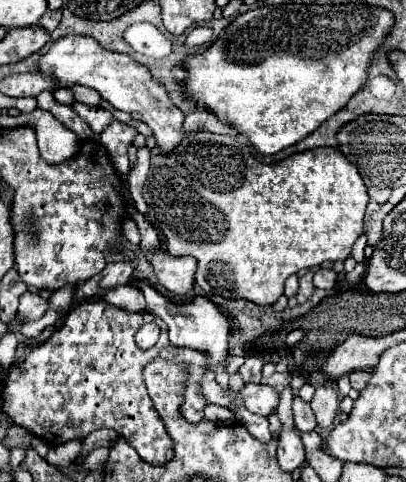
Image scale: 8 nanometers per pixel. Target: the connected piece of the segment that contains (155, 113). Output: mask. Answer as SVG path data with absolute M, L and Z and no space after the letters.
M65 35L53 41L51 49L39 59L39 71L55 79L55 87L85 85L95 89L115 109L125 113L137 113L153 129L155 143L161 155L169 155L185 137L185 115L169 99L167 89L151 75L151 71L137 63L133 57L101 47L95 39L85 35Z

